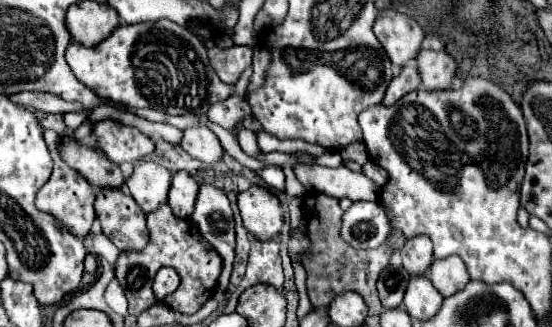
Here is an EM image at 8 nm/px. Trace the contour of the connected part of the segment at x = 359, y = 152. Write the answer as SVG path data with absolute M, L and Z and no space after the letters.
M353 143L347 149L343 149L343 159L345 161L351 159L351 161L357 161L359 165L363 165L369 161L369 155L367 155L367 149L363 143Z

